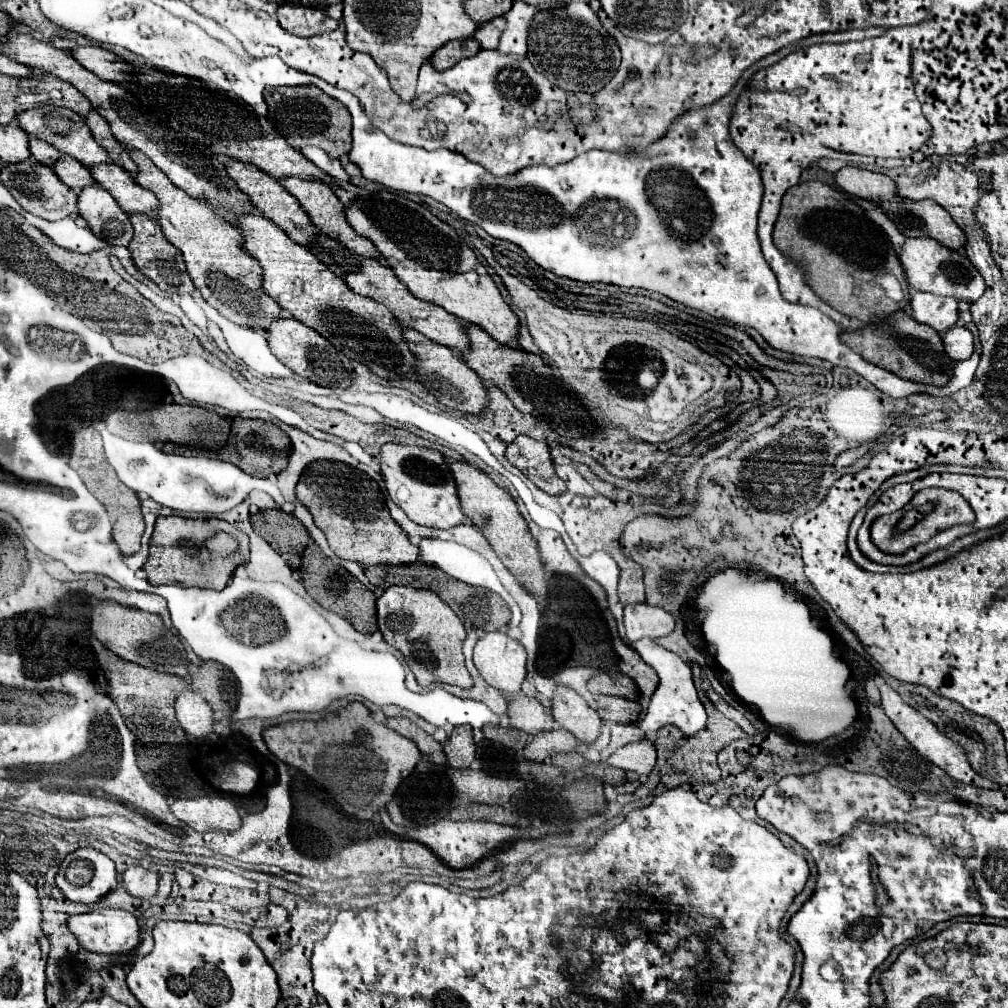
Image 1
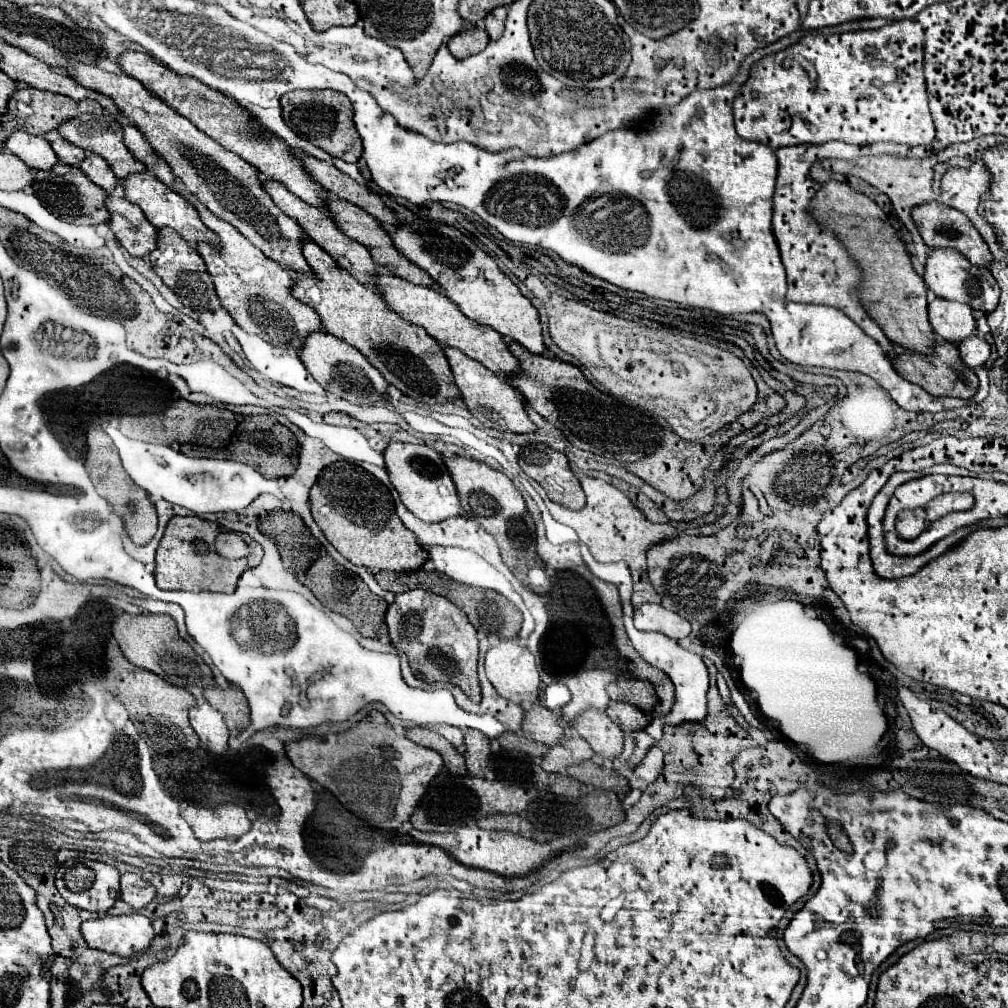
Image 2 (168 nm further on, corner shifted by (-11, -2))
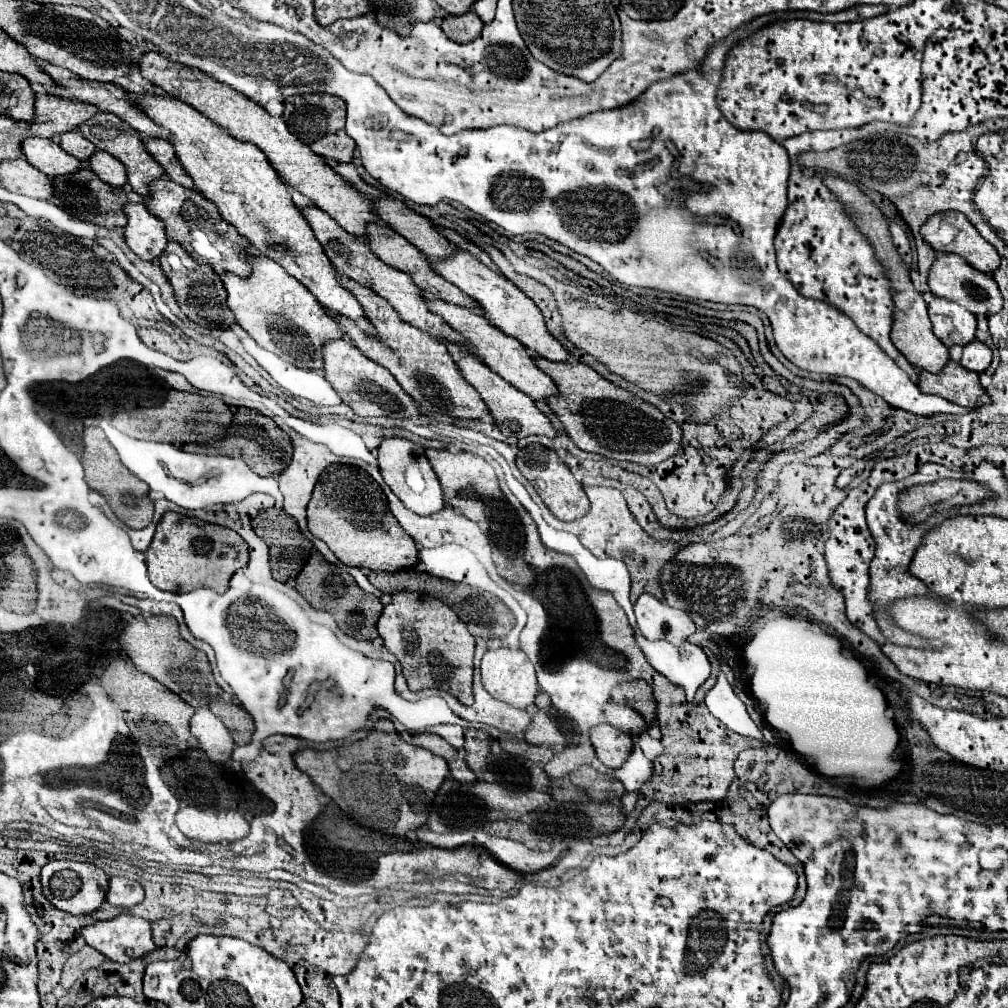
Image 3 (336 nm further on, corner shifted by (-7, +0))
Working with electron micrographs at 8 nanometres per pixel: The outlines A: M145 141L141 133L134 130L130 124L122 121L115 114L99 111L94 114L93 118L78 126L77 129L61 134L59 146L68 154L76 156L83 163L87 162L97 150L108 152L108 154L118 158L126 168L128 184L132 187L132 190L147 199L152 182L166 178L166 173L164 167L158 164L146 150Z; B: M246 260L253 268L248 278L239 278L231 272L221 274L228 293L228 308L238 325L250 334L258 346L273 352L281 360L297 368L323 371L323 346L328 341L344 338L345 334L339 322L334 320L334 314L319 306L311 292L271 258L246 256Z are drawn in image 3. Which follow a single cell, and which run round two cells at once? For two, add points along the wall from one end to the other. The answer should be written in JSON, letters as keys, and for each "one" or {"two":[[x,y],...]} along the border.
{"A":{"two":[[77,128],[88,139],[97,149]]},"B":"one"}

